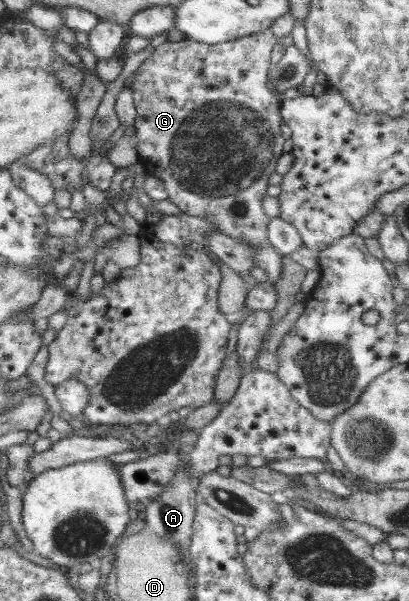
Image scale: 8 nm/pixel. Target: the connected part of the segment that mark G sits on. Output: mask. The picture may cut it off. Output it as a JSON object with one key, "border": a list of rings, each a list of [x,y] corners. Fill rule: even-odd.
{"border":[[[271,28],[246,35],[245,37],[211,45],[210,43],[201,43],[188,38],[180,41],[167,41],[162,43],[152,54],[139,66],[129,80],[129,85],[134,93],[135,105],[138,111],[135,129],[138,137],[137,151],[139,151],[140,164],[143,165],[145,175],[151,175],[161,179],[164,182],[169,200],[177,206],[181,212],[187,215],[207,219],[215,225],[215,230],[229,235],[239,241],[247,241],[254,247],[254,254],[258,259],[257,267],[263,269],[269,281],[277,287],[276,283],[280,280],[284,265],[283,255],[278,252],[276,247],[271,244],[268,235],[268,226],[271,224],[271,217],[264,210],[263,201],[267,196],[267,187],[271,185],[271,175],[275,174],[275,167],[279,157],[283,155],[283,145],[285,137],[281,133],[281,123],[283,120],[282,100],[275,94],[274,88],[270,83],[271,53],[275,49],[279,38],[274,34]]]}

